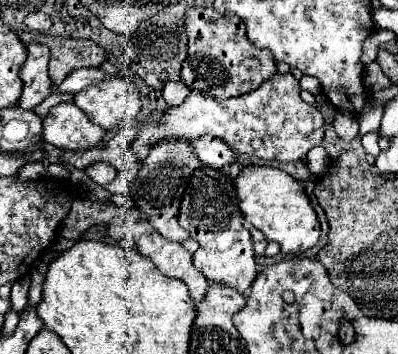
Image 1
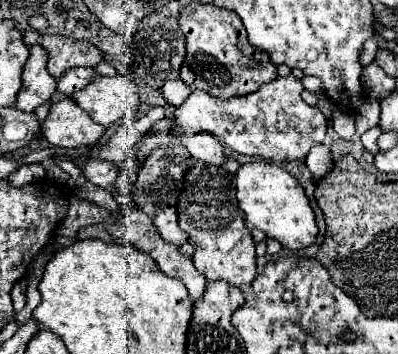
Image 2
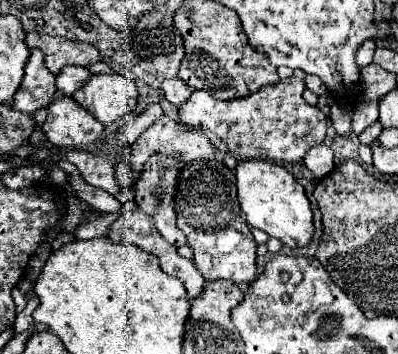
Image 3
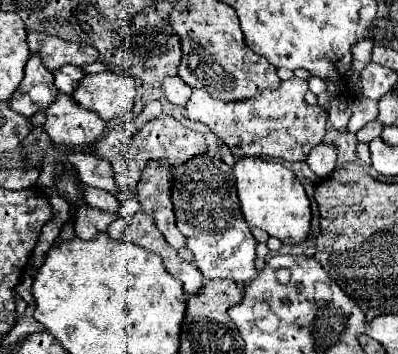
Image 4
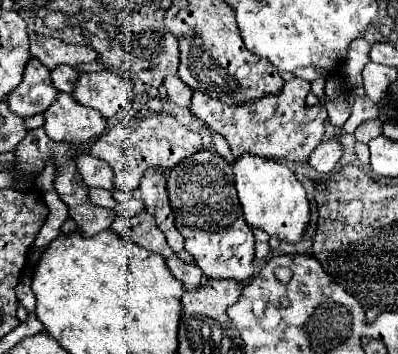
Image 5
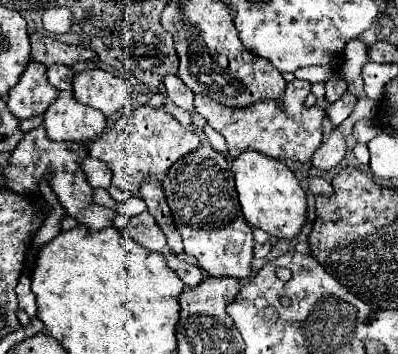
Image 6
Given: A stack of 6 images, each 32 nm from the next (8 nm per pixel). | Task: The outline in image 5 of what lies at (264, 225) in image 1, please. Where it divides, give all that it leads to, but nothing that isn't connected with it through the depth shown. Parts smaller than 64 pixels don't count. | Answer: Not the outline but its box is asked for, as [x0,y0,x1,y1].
[234,156,310,242]

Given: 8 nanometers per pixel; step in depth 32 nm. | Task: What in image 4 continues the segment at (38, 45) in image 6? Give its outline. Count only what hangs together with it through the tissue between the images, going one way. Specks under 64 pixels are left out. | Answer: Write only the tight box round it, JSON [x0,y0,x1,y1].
[28,32,98,72]

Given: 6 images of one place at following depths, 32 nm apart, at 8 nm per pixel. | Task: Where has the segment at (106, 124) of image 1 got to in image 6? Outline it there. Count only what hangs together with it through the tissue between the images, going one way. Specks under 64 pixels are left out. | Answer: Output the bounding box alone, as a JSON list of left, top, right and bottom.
[74,70,132,118]

